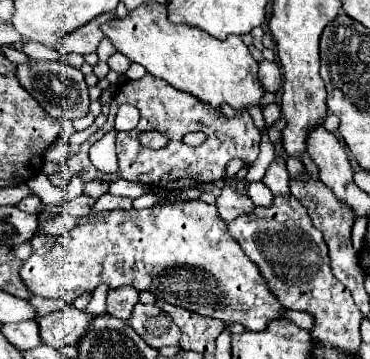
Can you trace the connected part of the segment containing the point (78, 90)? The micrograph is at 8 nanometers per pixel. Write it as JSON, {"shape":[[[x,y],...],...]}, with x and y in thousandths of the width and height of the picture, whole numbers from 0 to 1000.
{"shape":[[[78,167],[78,173],[46,184],[46,223],[89,273],[100,273],[100,284],[116,295],[116,306],[154,334],[165,334],[165,329],[203,334],[241,312],[241,256],[235,256],[224,206],[219,206],[219,195],[186,184],[181,173]]]}

